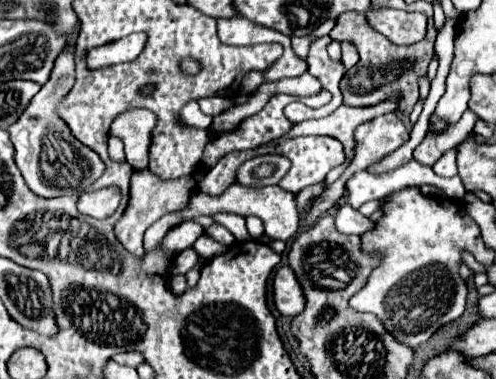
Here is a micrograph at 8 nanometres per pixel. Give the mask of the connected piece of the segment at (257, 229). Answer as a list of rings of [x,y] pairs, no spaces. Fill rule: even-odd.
[[[249,216],[245,218],[246,227],[252,239],[259,239],[264,234],[264,225],[260,218]]]

